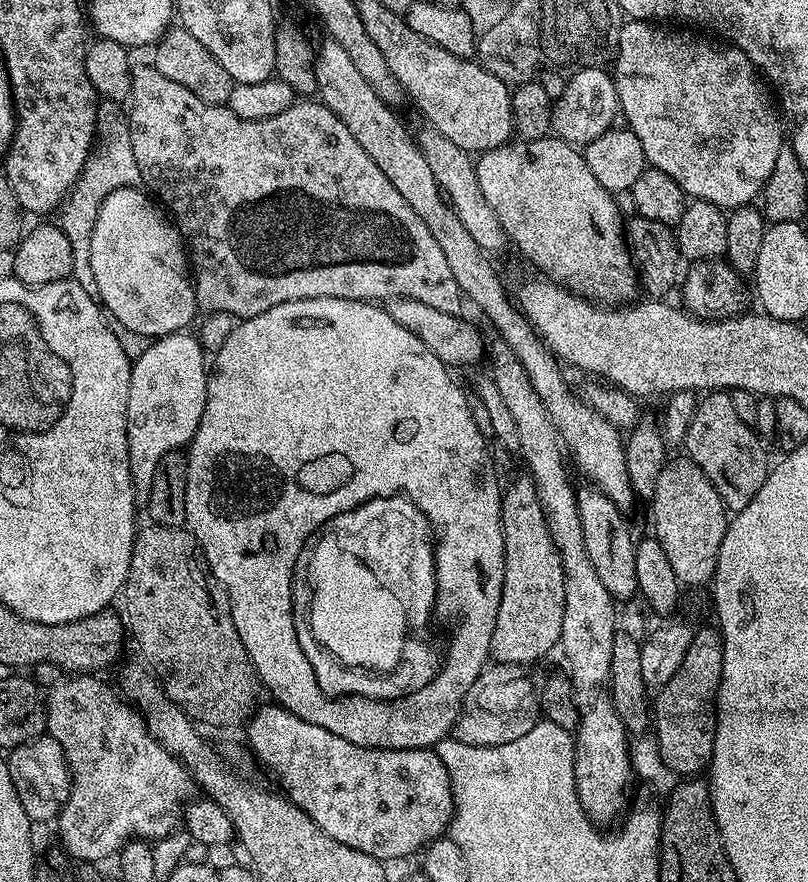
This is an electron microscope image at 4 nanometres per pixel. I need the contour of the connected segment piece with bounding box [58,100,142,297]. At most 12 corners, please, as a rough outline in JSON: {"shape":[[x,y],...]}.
{"shape":[[121,105],[98,108],[97,147],[58,227],[74,250],[71,279],[98,297],[90,238],[102,202],[142,181]]}

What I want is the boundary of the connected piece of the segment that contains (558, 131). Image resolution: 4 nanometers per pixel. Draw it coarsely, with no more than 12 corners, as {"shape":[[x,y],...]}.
{"shape":[[581,68],[551,105],[551,131],[573,146],[613,127],[611,71]]}

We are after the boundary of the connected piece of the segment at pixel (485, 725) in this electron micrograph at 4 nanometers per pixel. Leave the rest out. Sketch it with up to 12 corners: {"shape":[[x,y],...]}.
{"shape":[[489,663],[464,696],[455,739],[502,746],[541,719],[538,680]]}

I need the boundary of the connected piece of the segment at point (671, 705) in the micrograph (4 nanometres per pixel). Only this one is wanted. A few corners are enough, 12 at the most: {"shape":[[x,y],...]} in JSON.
{"shape":[[693,631],[654,696],[662,762],[703,773],[714,750],[724,638]]}

